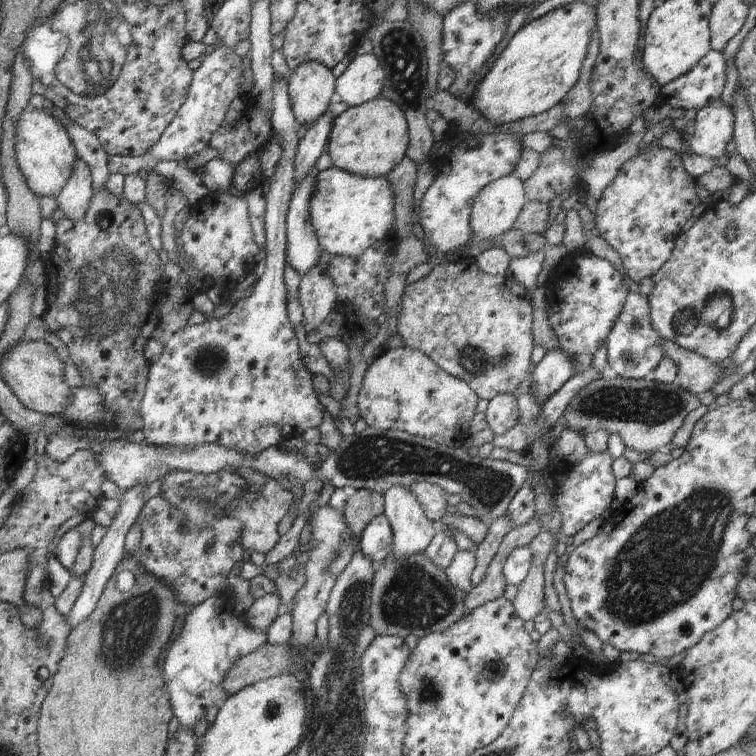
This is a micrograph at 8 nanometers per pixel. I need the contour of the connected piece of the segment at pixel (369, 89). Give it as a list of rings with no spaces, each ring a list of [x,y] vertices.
[[[372,53],[356,55],[335,82],[335,92],[349,107],[381,96],[386,73]]]

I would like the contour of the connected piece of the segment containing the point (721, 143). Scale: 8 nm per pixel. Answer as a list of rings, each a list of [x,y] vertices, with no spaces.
[[[720,99],[702,107],[696,114],[694,121],[690,124],[686,132],[686,149],[692,150],[695,154],[718,158],[727,154],[726,146],[733,138],[733,128],[735,127],[735,118],[733,110],[724,104]]]

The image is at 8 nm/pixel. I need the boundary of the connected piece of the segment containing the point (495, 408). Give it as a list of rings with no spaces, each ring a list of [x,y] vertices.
[[[513,394],[495,396],[485,412],[488,426],[495,436],[506,434],[519,423],[519,406]]]

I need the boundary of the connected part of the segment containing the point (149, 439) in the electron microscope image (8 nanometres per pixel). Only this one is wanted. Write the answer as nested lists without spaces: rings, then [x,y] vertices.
[[[275,76],[273,99],[271,104],[271,126],[275,131],[278,131],[278,134],[281,136],[283,144],[280,146],[283,148],[283,151],[279,164],[275,169],[275,173],[270,178],[271,187],[266,199],[267,203],[264,213],[264,222],[267,258],[264,273],[262,274],[258,284],[256,284],[254,292],[252,292],[251,296],[240,300],[233,307],[232,311],[229,314],[226,314],[226,316],[214,318],[210,321],[207,320],[200,325],[186,325],[184,328],[178,329],[173,335],[167,336],[167,341],[163,346],[162,354],[154,364],[150,364],[149,366],[148,382],[145,386],[144,396],[142,397],[139,410],[140,416],[143,420],[143,427],[141,430],[144,432],[145,442],[154,447],[196,447],[199,444],[216,443],[229,449],[244,451],[247,455],[255,455],[256,453],[263,451],[265,448],[276,447],[278,442],[284,438],[288,439],[292,436],[301,436],[305,430],[308,430],[308,428],[318,428],[320,424],[322,424],[322,420],[324,420],[324,412],[327,410],[324,405],[320,405],[319,398],[312,389],[312,376],[310,376],[310,372],[306,370],[306,366],[304,366],[304,362],[302,362],[305,348],[297,340],[294,328],[288,319],[286,310],[287,288],[283,279],[284,264],[286,264],[285,252],[287,247],[285,216],[289,211],[289,202],[293,196],[293,186],[295,185],[293,181],[293,162],[297,146],[299,145],[299,139],[296,135],[299,124],[294,116],[292,105],[290,104],[290,92],[288,90],[290,82],[284,80],[285,79],[279,79],[278,76]]]

